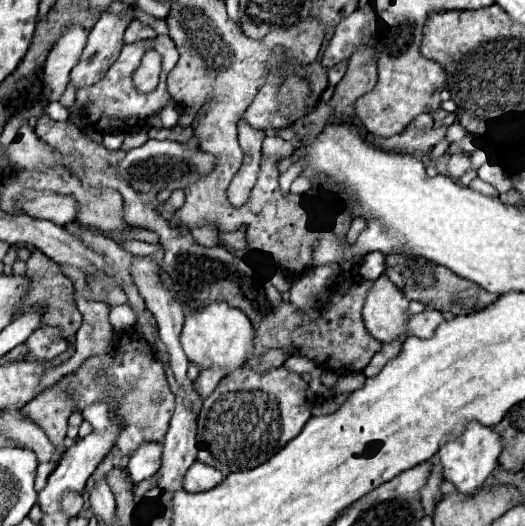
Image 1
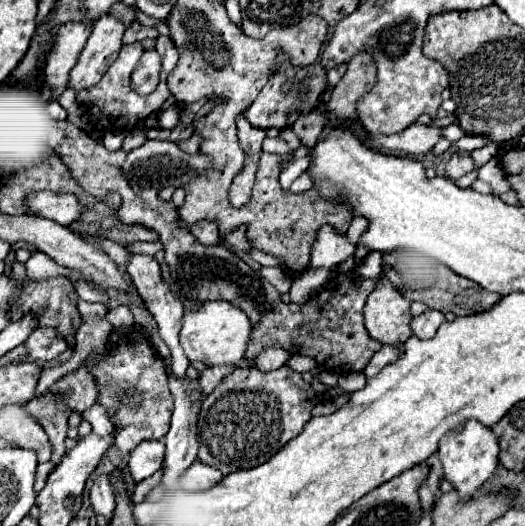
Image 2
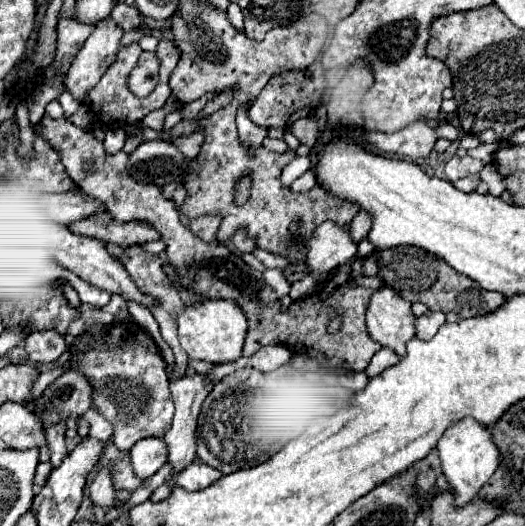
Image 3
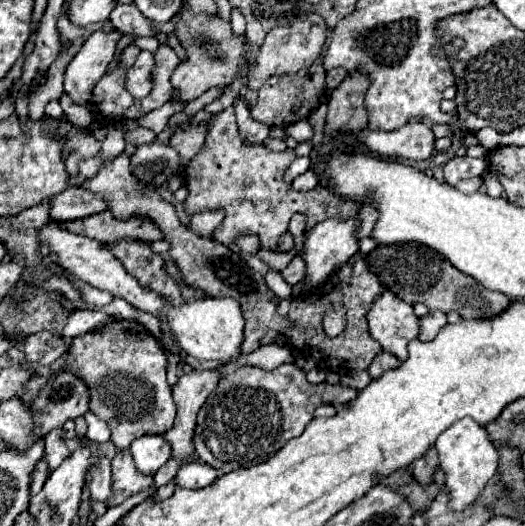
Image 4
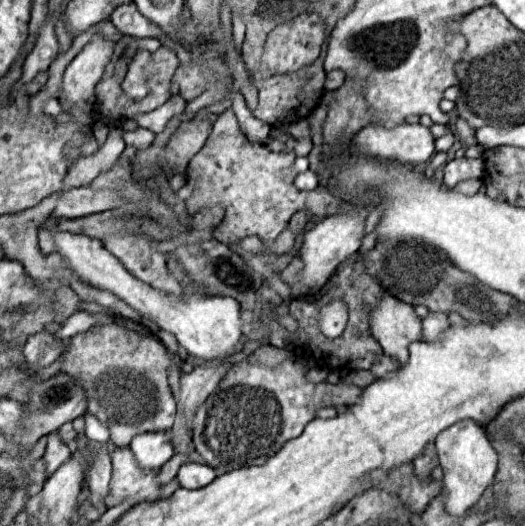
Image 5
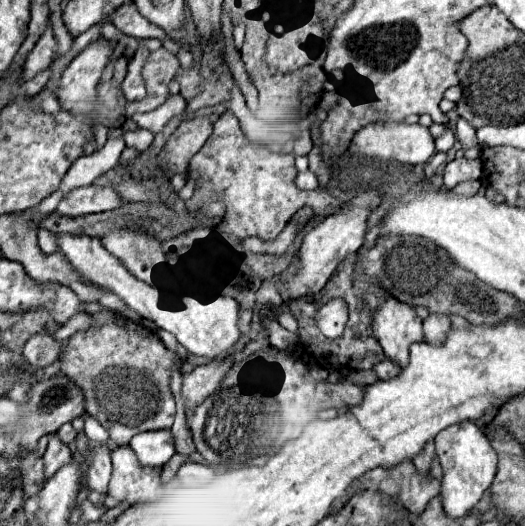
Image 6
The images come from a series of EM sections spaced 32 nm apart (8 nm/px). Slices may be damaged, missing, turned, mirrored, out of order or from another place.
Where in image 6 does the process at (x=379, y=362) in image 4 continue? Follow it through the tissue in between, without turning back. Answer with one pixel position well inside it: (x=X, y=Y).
(x=387, y=369)

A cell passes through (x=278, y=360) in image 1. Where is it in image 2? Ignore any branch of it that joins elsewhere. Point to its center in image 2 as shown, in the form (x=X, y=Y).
(x=271, y=359)

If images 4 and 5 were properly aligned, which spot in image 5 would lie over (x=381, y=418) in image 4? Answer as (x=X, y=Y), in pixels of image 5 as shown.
(x=381, y=418)

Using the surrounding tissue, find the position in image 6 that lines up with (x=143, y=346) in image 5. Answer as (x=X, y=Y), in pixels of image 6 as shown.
(x=143, y=346)

